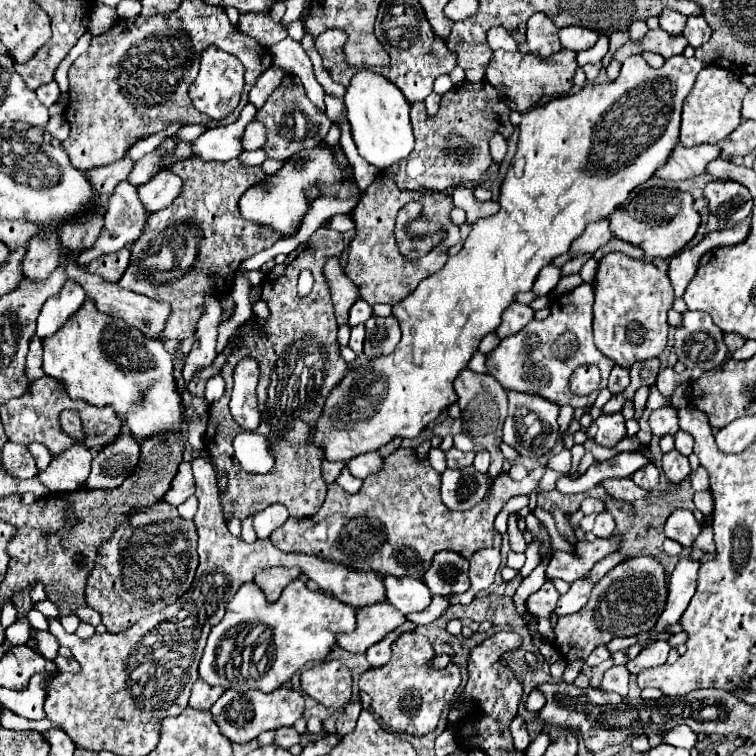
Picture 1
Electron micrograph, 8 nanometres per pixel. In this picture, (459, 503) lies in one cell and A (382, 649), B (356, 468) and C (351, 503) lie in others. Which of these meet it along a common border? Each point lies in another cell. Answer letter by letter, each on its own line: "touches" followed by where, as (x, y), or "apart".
A: apart
B: apart
C: touches (457, 510)

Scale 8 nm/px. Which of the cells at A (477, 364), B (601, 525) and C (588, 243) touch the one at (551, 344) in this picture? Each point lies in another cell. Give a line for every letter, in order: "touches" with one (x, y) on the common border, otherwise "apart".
A: touches (486, 364)
B: apart
C: apart

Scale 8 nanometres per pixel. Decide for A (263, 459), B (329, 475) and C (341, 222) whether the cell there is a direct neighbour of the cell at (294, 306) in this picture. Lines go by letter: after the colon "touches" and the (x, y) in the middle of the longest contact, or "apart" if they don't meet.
A: touches (245, 469)
B: touches (321, 472)
C: touches (333, 229)

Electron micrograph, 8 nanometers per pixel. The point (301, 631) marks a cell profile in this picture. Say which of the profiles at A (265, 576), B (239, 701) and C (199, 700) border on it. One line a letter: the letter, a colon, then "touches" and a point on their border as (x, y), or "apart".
A: touches (281, 592)
B: touches (254, 688)
C: touches (211, 684)

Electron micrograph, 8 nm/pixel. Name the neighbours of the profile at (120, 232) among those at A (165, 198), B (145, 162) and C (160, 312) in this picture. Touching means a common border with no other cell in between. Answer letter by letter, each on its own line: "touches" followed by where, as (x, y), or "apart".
A: touches (141, 202)
B: touches (131, 183)
C: touches (78, 265)

